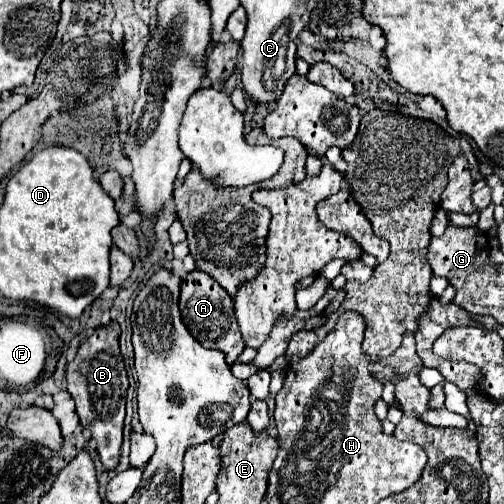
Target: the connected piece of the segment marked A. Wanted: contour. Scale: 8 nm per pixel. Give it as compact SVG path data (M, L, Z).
M193 270L191 274L187 274L187 278L183 280L183 288L181 288L181 298L179 298L179 306L181 306L181 316L185 326L189 328L189 332L193 334L193 338L205 346L205 348L213 348L213 350L221 350L227 356L227 364L231 366L237 356L243 352L245 342L241 338L239 332L239 324L235 320L235 312L233 312L233 298L229 296L229 292L225 288L221 288L211 276L207 276L201 270Z

